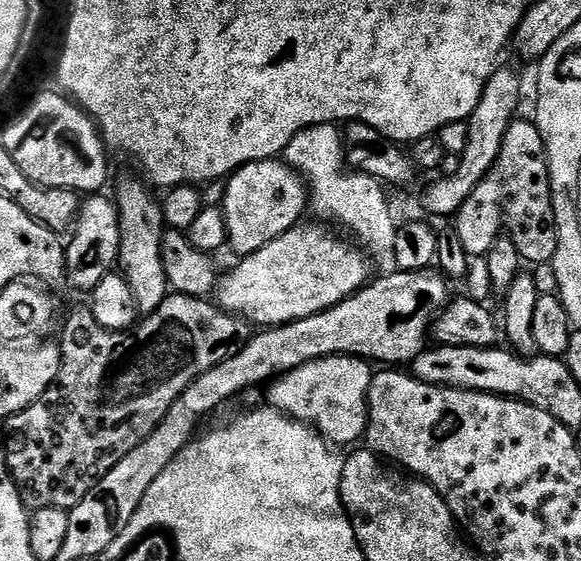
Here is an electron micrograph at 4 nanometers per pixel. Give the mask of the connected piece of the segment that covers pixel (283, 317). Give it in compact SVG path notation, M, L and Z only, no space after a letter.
M297 224L278 236L278 240L270 240L266 248L243 255L232 275L217 281L216 305L227 314L245 318L253 327L271 328L334 308L368 285L370 258L359 245L348 247L347 240L339 238L337 231L327 225L304 225Z

